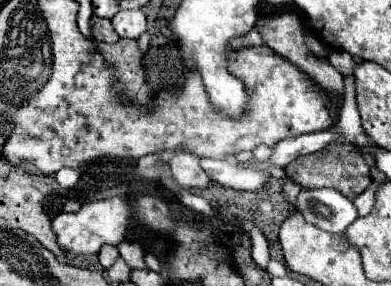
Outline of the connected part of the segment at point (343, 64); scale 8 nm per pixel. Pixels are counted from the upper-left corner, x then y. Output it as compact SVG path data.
M331 51L329 53L329 63L333 63L333 67L337 67L343 75L351 73L353 67L357 65L355 59L349 53L345 53L345 51Z

